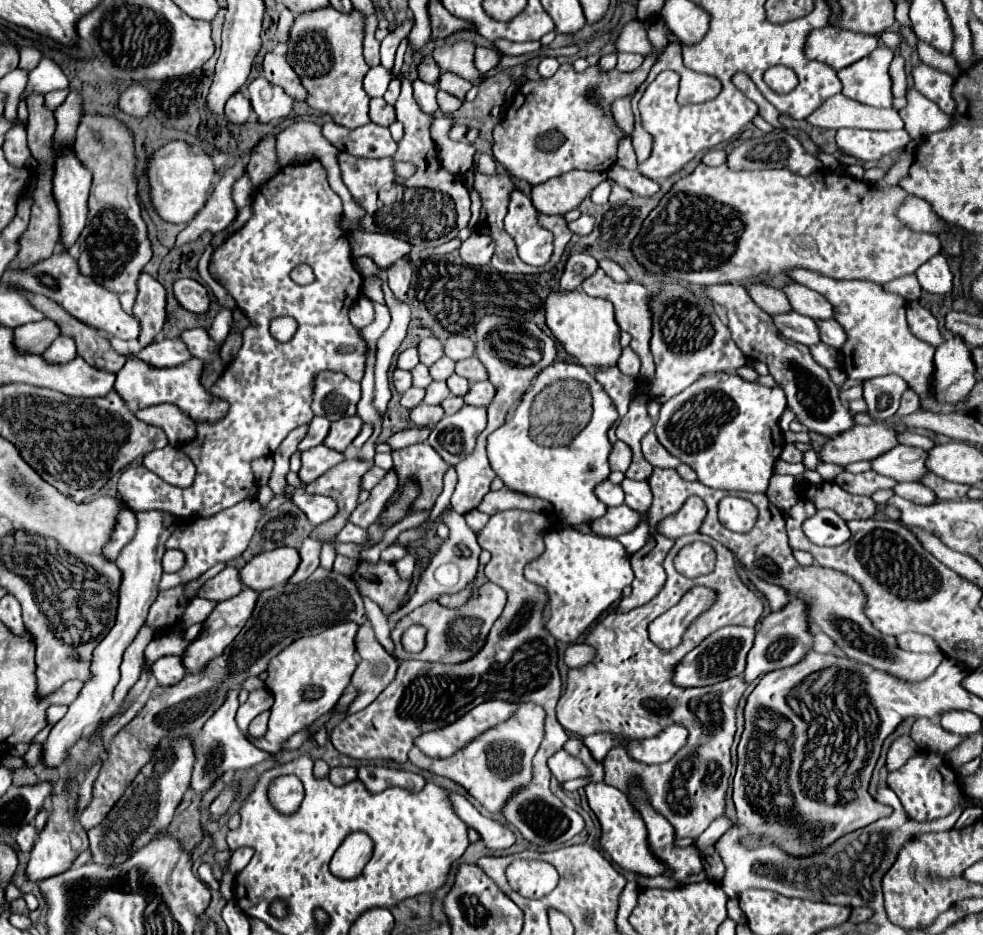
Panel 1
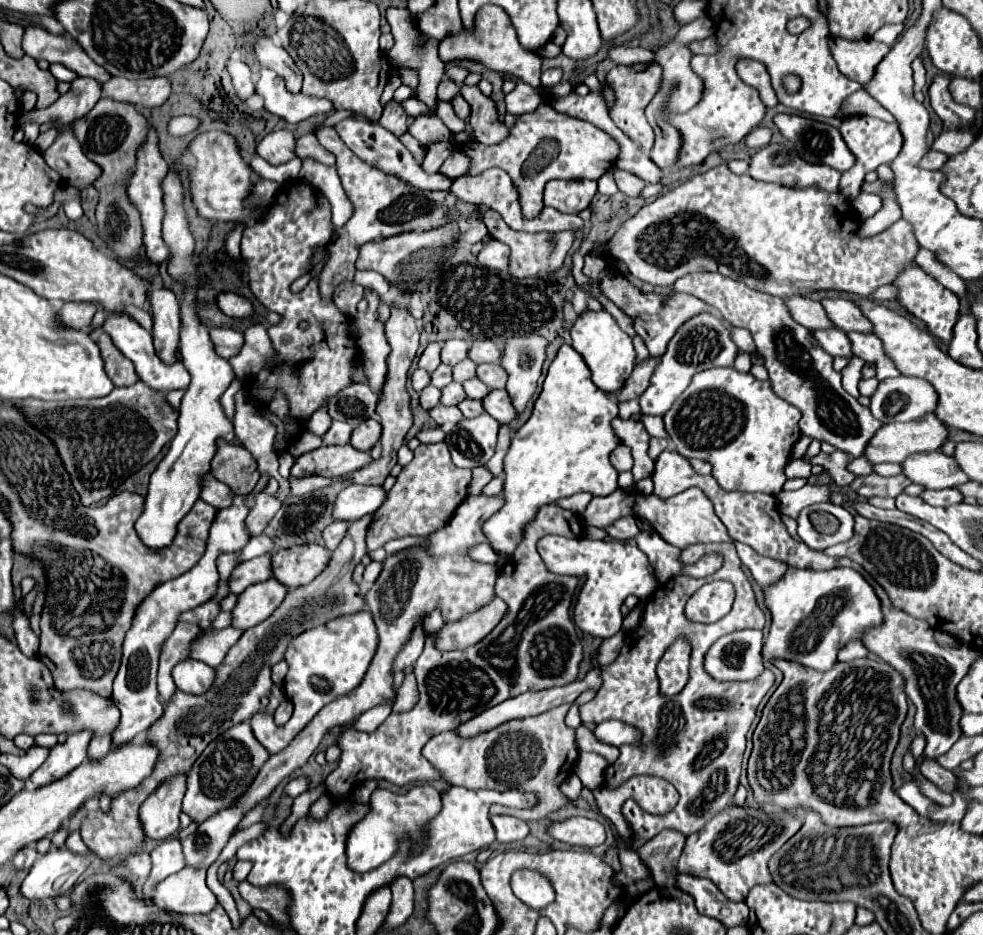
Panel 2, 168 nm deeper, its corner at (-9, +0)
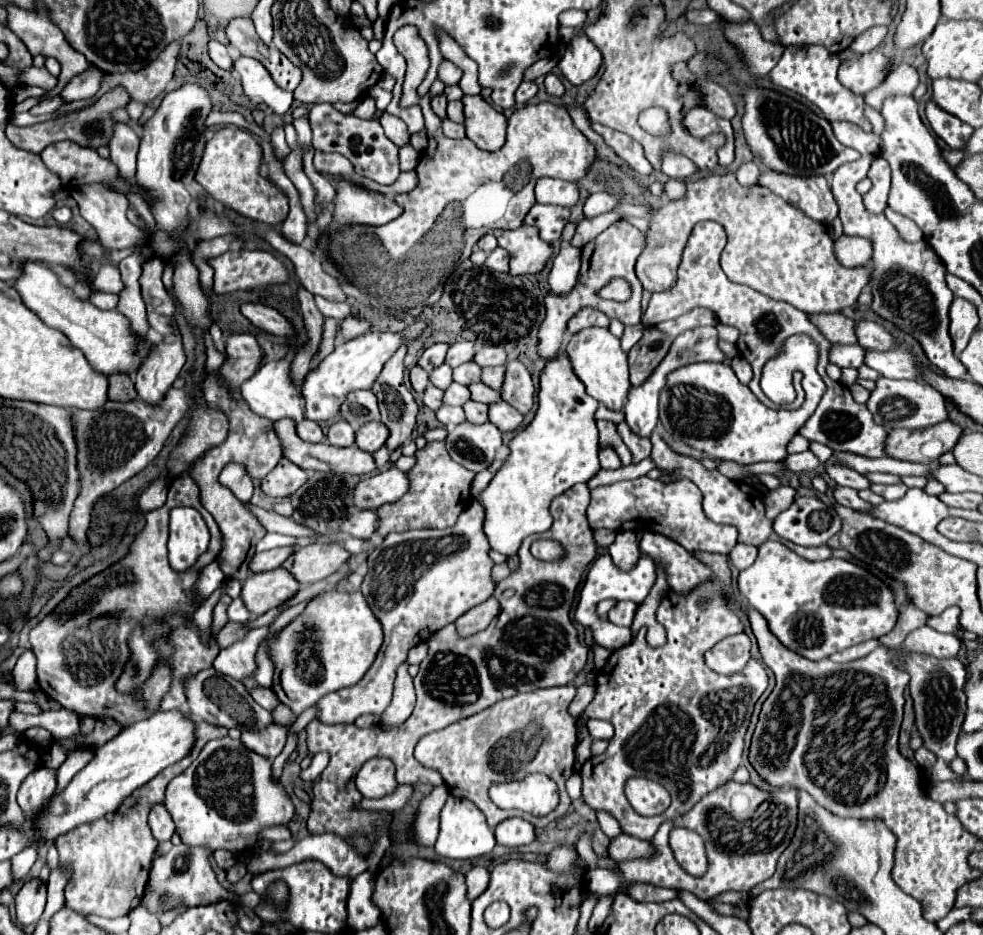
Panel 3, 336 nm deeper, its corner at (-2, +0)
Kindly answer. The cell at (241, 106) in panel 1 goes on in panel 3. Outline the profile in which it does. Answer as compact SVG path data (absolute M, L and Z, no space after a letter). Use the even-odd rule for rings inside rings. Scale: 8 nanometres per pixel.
M209 39L209 57L211 57L221 69L231 71L231 67L233 67L231 53L229 53L229 49L227 49L223 43L219 43L217 39Z

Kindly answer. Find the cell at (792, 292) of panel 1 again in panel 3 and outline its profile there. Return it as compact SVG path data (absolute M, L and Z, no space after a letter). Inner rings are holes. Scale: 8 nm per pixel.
M857 321L859 345L867 351L891 351L895 349L895 339L881 325L873 321Z

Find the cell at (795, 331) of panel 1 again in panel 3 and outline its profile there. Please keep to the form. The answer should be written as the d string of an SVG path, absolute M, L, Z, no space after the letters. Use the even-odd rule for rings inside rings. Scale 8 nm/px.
M833 345L829 359L841 369L845 367L859 369L861 365L865 365L865 349L861 349L861 345Z

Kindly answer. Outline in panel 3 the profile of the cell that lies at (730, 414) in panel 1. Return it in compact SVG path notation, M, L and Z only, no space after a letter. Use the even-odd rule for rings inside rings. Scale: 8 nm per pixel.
M691 363L667 375L667 383L661 389L659 421L665 431L681 437L705 457L743 465L781 461L787 457L787 443L813 415L827 387L821 381L817 389L821 389L821 393L813 393L811 381L807 381L807 399L797 411L773 411L765 407L747 385L739 383L735 371L727 363Z

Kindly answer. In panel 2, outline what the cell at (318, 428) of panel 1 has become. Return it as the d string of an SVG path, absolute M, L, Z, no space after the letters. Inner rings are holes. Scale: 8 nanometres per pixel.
M332 421L330 429L322 437L322 443L324 445L346 445L350 441L350 433L352 433L352 427L348 423Z

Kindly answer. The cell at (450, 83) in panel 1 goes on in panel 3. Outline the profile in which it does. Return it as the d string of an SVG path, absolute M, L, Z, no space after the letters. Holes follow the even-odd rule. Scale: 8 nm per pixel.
M465 95L465 127L467 137L485 151L497 151L505 143L507 117L493 109L483 97Z

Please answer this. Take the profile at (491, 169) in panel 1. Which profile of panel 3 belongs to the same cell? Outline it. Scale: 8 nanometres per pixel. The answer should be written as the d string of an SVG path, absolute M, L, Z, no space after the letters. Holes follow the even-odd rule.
M535 203L527 213L524 224L533 225L539 229L539 237L547 243L559 241L561 231L569 221L569 209L559 205L541 205Z

